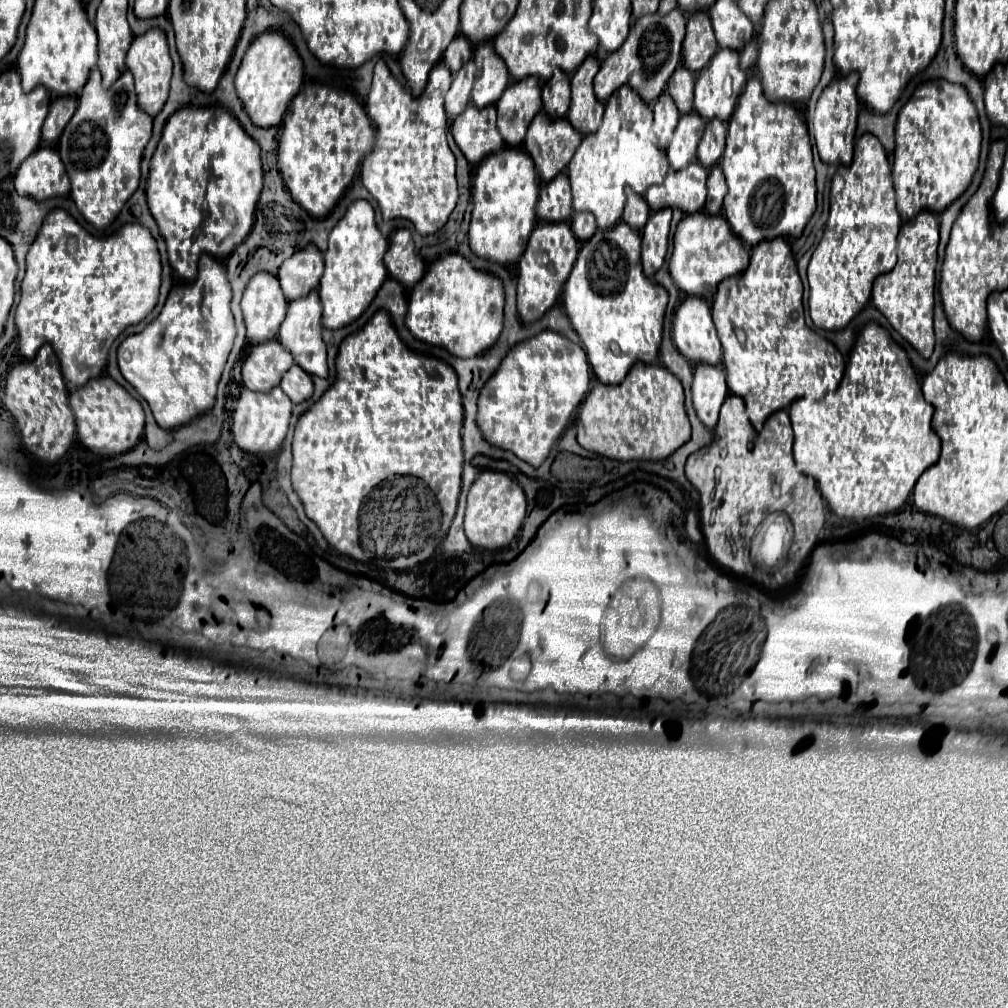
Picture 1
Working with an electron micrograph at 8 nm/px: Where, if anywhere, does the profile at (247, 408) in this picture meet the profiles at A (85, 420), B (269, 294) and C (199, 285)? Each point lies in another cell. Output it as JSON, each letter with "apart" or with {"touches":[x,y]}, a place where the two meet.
{"A":"apart","B":"apart","C":"apart"}

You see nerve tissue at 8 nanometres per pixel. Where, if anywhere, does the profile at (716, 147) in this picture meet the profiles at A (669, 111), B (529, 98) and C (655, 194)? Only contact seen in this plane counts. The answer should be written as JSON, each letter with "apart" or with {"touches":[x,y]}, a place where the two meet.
{"A":"apart","B":"apart","C":{"touches":[701,164]}}

